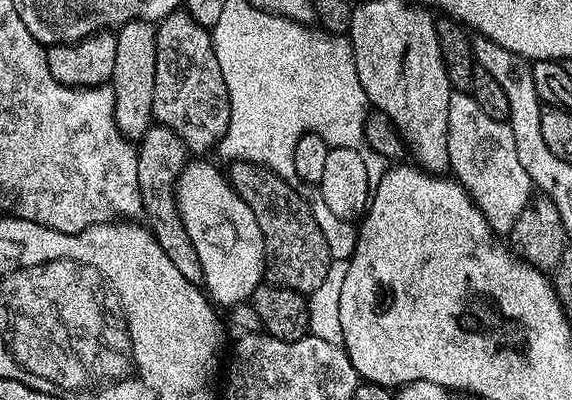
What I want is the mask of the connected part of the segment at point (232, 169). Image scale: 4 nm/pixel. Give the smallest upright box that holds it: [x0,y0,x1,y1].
[226,160,334,294]

